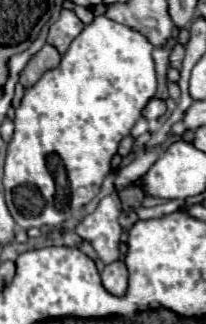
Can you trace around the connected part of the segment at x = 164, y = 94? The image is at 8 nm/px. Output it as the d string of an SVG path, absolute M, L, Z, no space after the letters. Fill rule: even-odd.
M172 38L172 40L168 40L166 46L156 48L156 50L152 52L152 58L154 58L154 62L156 62L156 76L158 76L158 94L156 94L156 98L162 98L162 100L168 98L168 88L166 88L166 84L168 84L168 80L166 80L166 70L168 70L168 56L170 56L174 44L176 44L176 40Z

